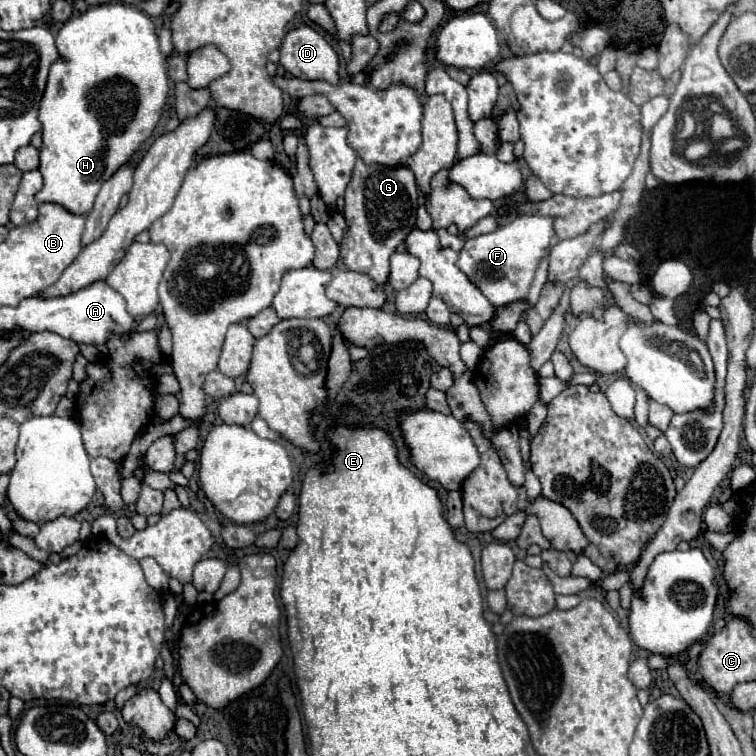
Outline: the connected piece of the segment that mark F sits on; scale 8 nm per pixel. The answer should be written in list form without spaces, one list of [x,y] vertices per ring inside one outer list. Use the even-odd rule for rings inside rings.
[[[518,215],[512,223],[474,239],[468,239],[460,251],[458,267],[478,285],[482,293],[496,305],[504,307],[524,299],[528,293],[538,261],[550,247],[554,237],[552,217],[542,215]]]

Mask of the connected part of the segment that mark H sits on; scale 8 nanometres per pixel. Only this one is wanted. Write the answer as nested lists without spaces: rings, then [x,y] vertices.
[[[124,3],[96,5],[82,15],[70,17],[56,35],[56,49],[62,59],[52,63],[40,101],[42,147],[38,171],[44,177],[44,187],[36,193],[36,201],[52,201],[76,215],[86,215],[102,183],[134,155],[160,121],[170,89],[168,65],[160,51],[152,19],[144,11]]]

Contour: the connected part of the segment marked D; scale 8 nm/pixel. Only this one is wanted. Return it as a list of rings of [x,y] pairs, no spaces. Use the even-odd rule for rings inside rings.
[[[300,25],[292,29],[280,47],[282,67],[298,79],[318,79],[338,85],[338,55],[332,45],[312,27]]]

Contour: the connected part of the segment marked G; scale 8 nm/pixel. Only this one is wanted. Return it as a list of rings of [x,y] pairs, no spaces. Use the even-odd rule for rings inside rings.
[[[358,157],[344,199],[348,229],[340,243],[340,259],[346,269],[364,273],[374,279],[374,283],[384,285],[390,277],[390,257],[396,247],[406,241],[410,231],[416,229],[418,187],[414,183],[414,173],[402,163],[396,167],[366,165]]]

